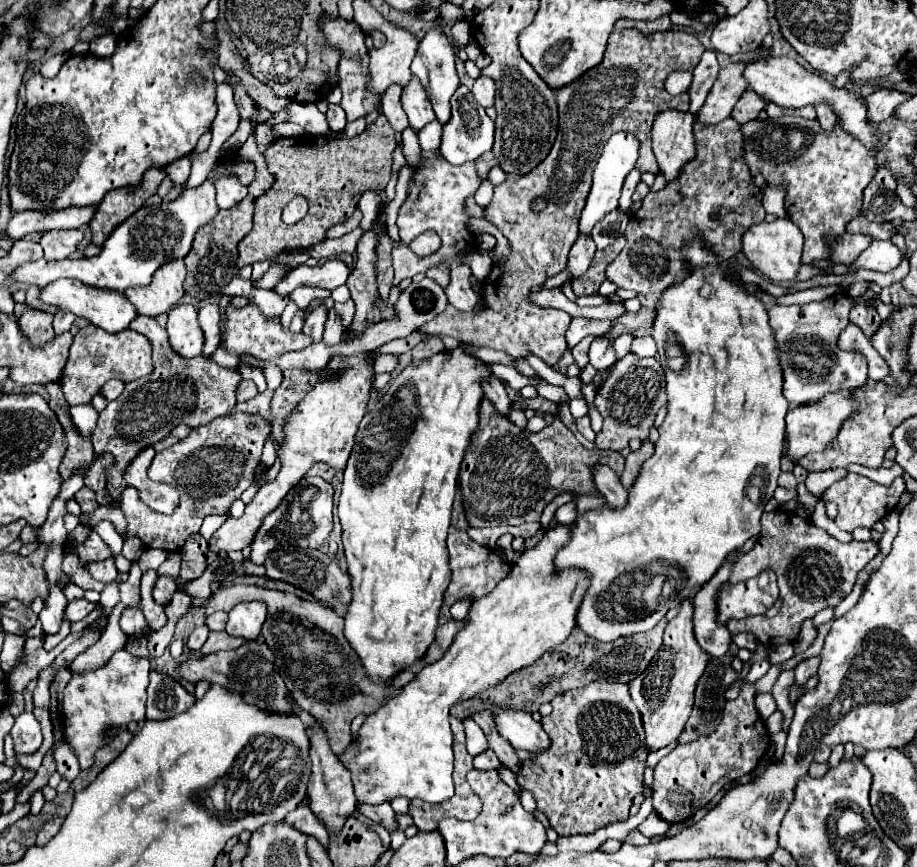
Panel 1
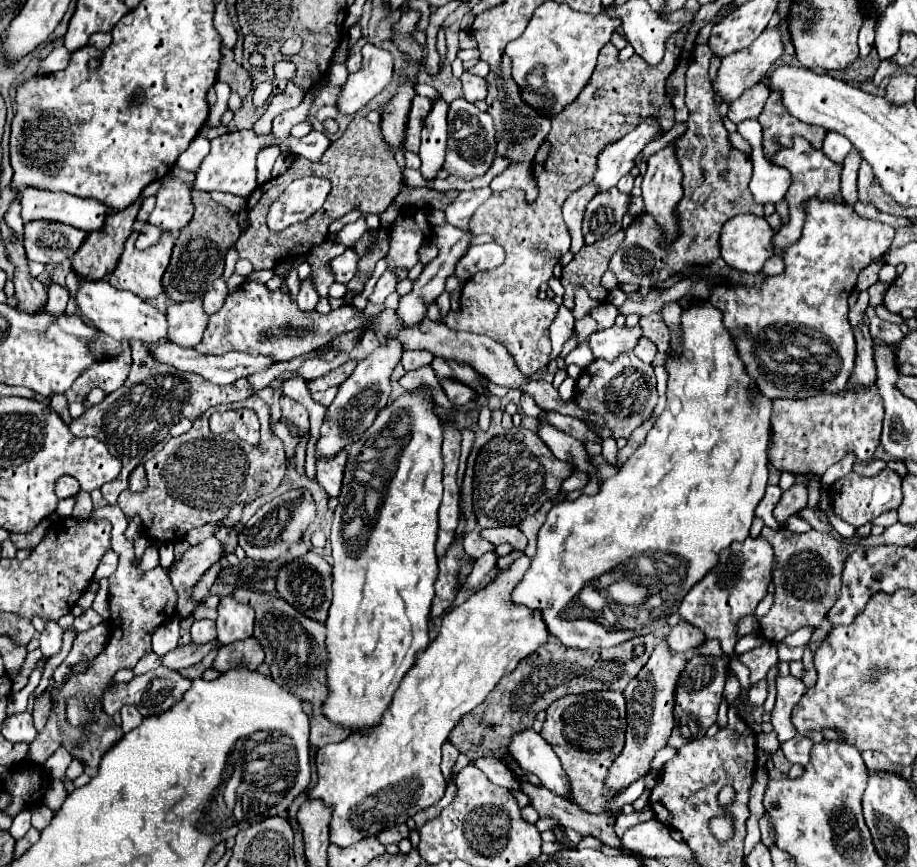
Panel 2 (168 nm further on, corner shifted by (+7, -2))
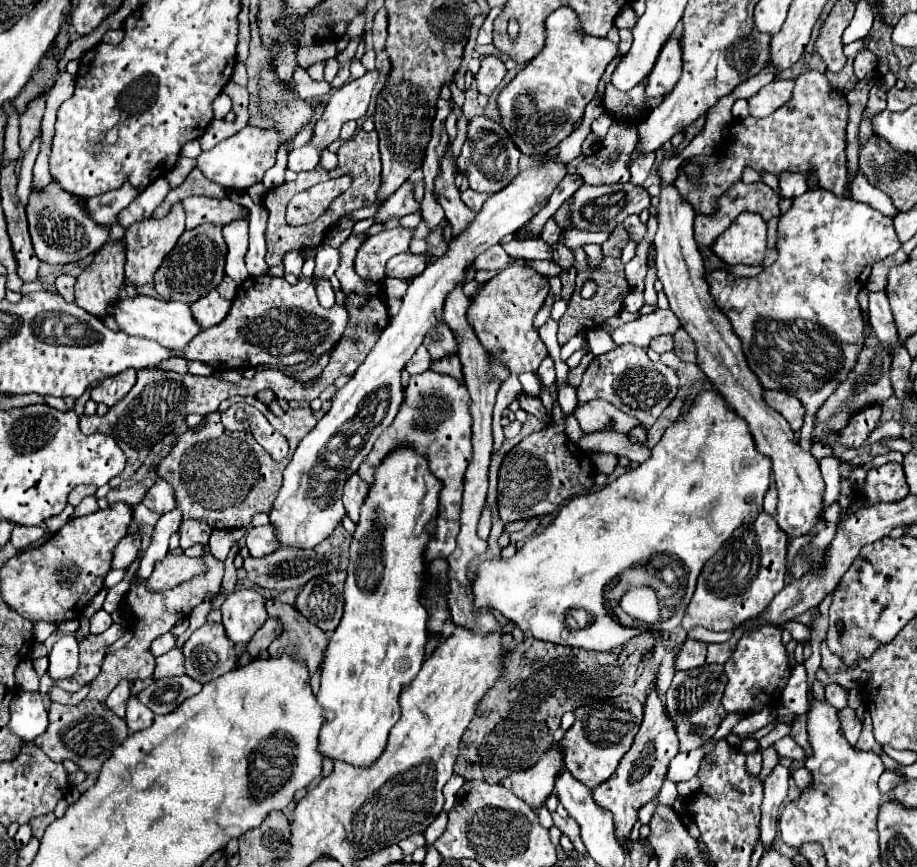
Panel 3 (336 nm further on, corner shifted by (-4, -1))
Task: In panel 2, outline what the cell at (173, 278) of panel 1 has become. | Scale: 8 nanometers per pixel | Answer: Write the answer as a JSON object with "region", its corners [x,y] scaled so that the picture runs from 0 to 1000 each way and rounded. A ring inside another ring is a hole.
{"region":[[[146,264],[144,271],[140,273],[137,285],[135,285],[135,292],[133,292],[126,310],[122,313],[118,326],[120,326],[122,331],[144,336],[144,338],[148,338],[153,345],[168,345],[170,340],[177,338],[177,317],[179,317],[179,313],[181,313],[181,308],[183,308],[190,276],[188,276],[188,269],[185,269],[185,266],[179,266],[179,276],[174,276],[174,280],[170,280],[170,283],[153,290],[153,287],[148,287],[148,276],[150,276],[150,271],[153,271],[153,266]]]}

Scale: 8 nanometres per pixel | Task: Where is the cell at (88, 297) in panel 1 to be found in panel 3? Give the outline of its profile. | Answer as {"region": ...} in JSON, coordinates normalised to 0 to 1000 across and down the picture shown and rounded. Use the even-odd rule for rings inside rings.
{"region":[[[147,339],[147,341],[136,341],[136,344],[125,346],[121,353],[121,362],[128,369],[132,383],[141,388],[156,388],[156,390],[173,394],[176,399],[182,399],[182,401],[189,399],[191,404],[200,404],[208,394],[208,390],[219,383],[204,351],[180,348],[180,346],[158,341],[158,339]]]}

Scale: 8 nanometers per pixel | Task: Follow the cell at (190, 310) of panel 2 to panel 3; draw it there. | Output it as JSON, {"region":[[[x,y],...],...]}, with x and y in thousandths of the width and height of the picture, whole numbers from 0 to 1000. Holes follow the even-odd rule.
{"region":[[[230,334],[230,339],[226,339],[224,344],[208,351],[210,367],[219,381],[226,381],[226,378],[239,374],[248,364],[250,355],[252,355],[252,348],[243,346],[234,334]]]}

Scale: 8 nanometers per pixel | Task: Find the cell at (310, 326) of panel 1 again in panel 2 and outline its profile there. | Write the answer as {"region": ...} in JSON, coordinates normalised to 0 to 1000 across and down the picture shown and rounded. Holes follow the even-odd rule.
{"region":[[[336,317],[334,322],[327,324],[327,336],[325,336],[325,345],[323,345],[325,354],[329,359],[340,359],[345,354],[347,345],[349,345],[349,340],[345,338],[345,333],[340,329],[340,317]]]}

